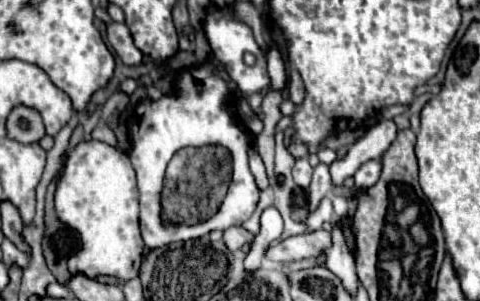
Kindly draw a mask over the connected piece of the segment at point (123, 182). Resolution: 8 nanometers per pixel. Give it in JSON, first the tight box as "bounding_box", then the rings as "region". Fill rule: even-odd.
{"bounding_box":[55,140,145,280],"region":[[[83,140],[73,150],[67,150],[63,154],[63,172],[57,180],[55,188],[55,212],[57,218],[79,232],[81,236],[81,248],[73,256],[69,256],[67,266],[69,272],[97,278],[97,276],[115,276],[121,280],[131,280],[139,276],[139,268],[144,258],[145,248],[139,228],[139,192],[137,192],[137,180],[135,170],[131,166],[131,160],[121,150],[95,142],[95,140]]]}

